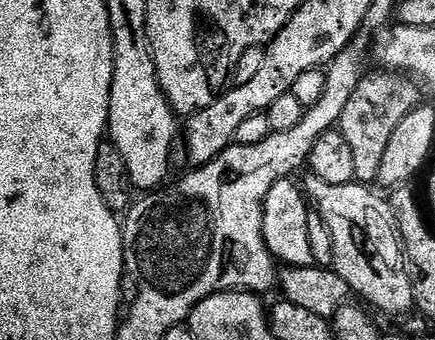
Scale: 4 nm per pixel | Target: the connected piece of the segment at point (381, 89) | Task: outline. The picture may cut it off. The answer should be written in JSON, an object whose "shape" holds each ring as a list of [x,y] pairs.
{"shape":[[[397,71],[377,72],[381,73],[370,72],[361,78],[359,87],[355,87],[347,108],[343,110],[339,126],[343,139],[347,139],[351,147],[351,160],[355,162],[355,178],[361,183],[377,181],[379,167],[383,167],[383,155],[387,151],[387,143],[391,135],[395,135],[395,127],[399,127],[399,123],[407,119],[407,115],[418,100],[416,97],[419,85],[414,78],[408,75],[402,76]]]}

